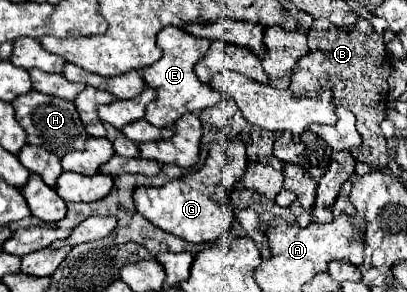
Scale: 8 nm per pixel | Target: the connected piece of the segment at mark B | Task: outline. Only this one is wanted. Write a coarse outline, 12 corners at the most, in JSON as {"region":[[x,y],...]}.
{"region":[[315,19],[289,89],[357,113],[355,157],[385,167],[391,61],[365,19]]}

